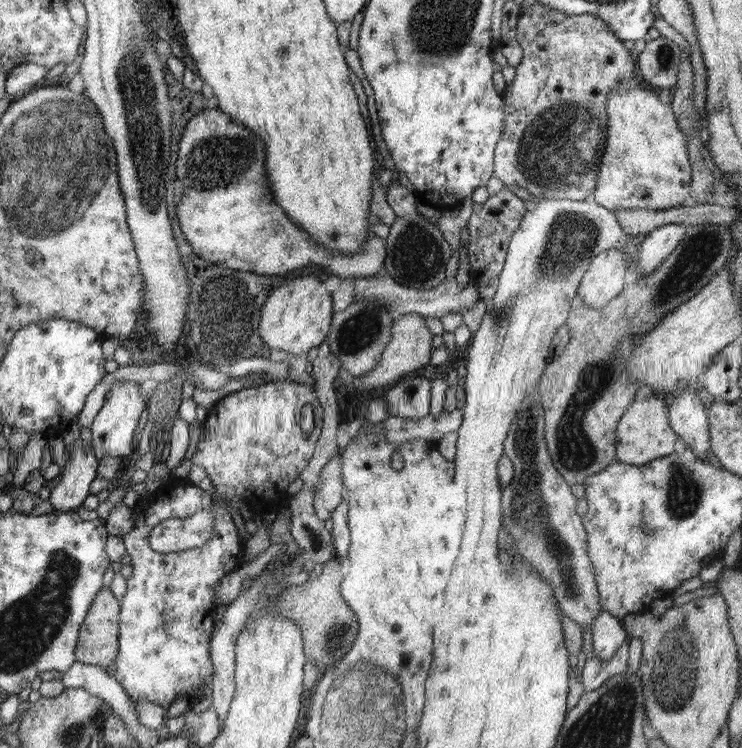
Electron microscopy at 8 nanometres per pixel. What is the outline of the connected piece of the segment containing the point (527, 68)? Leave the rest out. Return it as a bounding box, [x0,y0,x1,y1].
[494,3,634,204]

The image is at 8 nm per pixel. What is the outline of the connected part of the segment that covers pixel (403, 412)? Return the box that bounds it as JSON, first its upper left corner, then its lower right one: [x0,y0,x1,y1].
[384,377,431,418]

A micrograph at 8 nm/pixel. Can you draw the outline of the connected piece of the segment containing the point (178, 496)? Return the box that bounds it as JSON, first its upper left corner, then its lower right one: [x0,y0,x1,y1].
[114,482,244,708]

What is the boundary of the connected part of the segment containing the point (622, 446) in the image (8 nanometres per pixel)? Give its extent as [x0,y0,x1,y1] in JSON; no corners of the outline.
[617,394,678,466]

